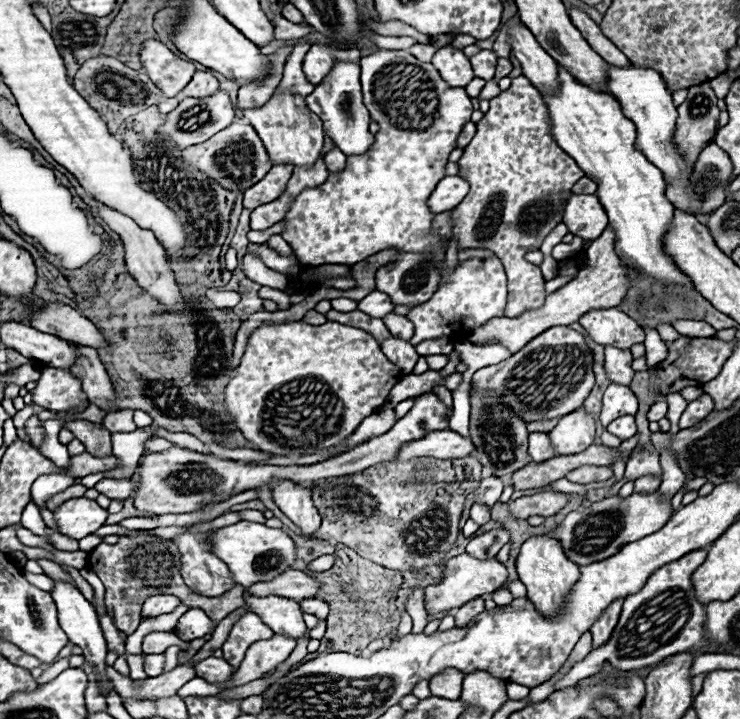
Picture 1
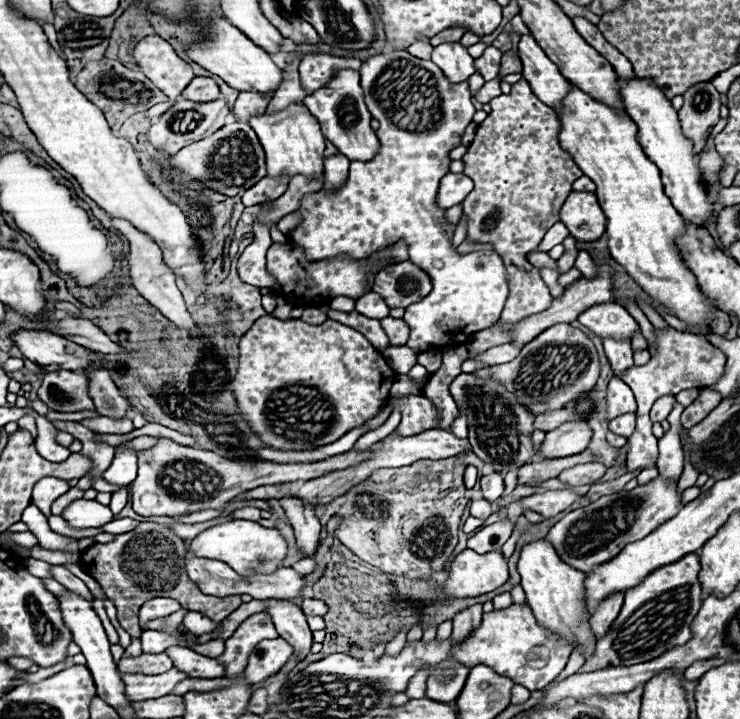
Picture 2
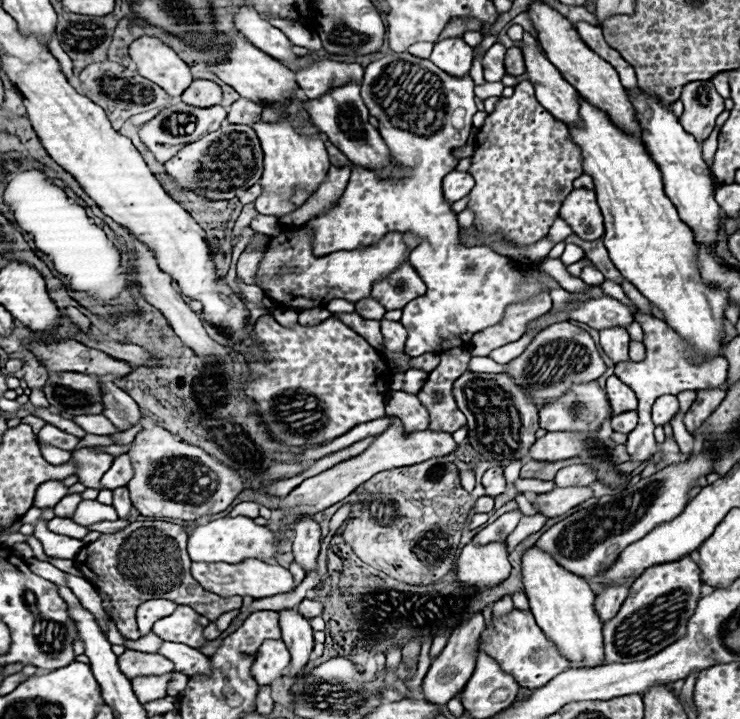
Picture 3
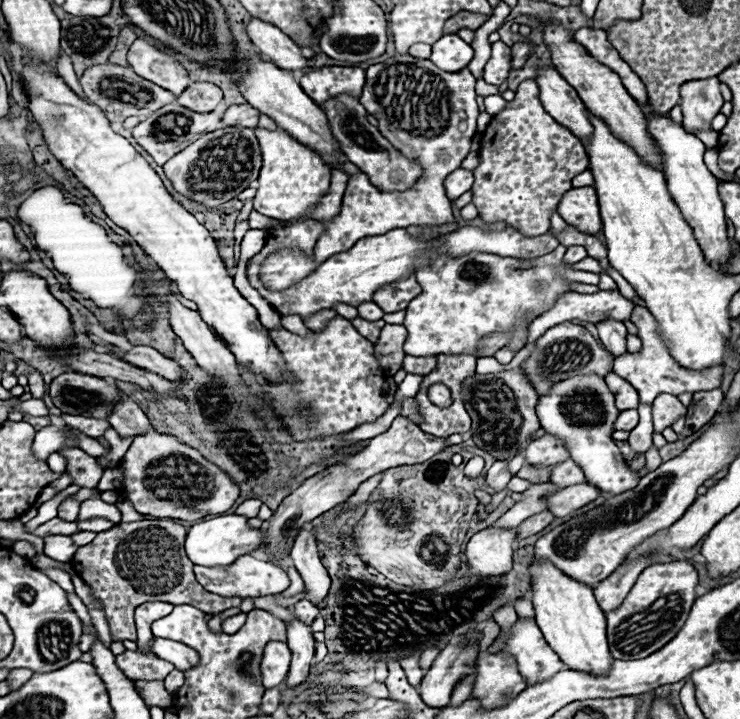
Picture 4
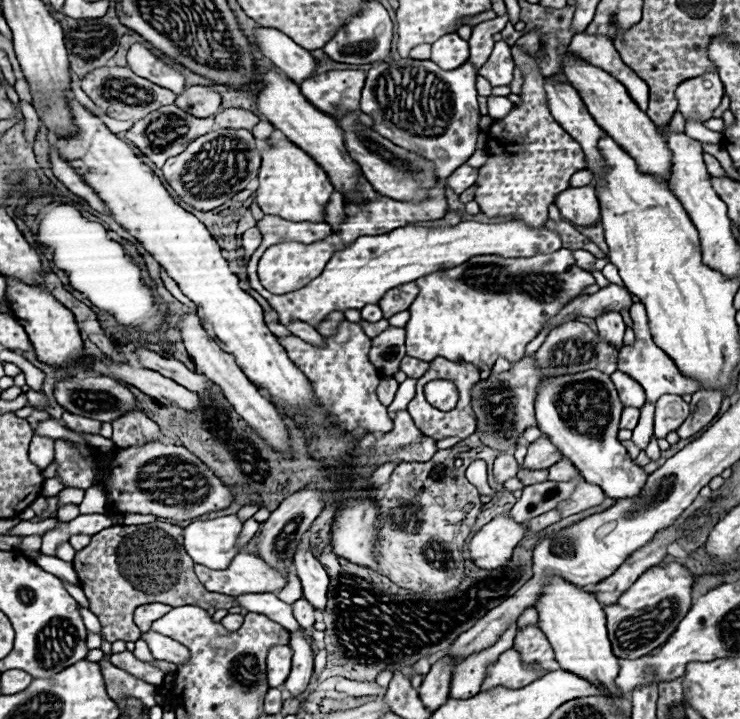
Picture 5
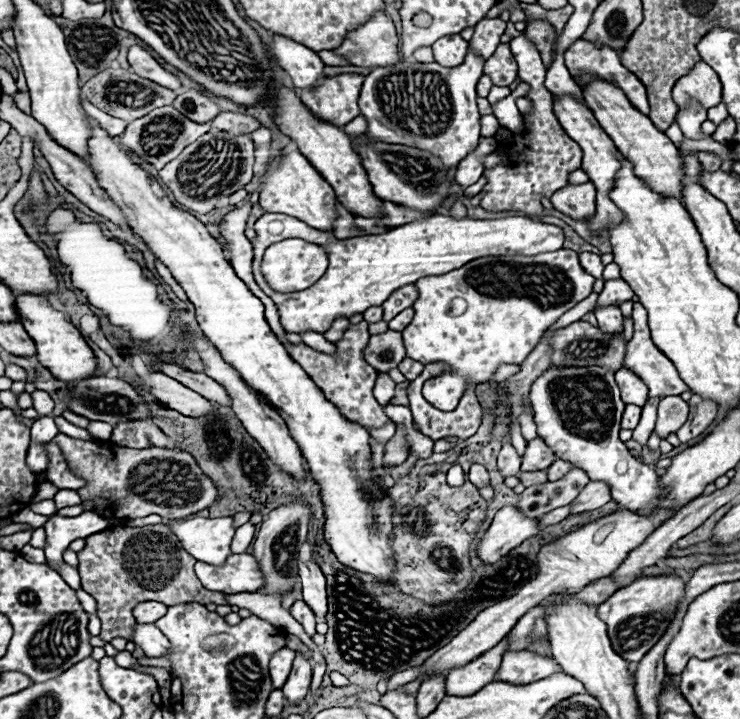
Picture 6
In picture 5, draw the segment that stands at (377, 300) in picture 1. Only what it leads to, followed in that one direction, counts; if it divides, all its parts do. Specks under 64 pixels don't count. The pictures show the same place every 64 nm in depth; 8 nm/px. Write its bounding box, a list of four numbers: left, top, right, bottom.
[360,304,382,322]

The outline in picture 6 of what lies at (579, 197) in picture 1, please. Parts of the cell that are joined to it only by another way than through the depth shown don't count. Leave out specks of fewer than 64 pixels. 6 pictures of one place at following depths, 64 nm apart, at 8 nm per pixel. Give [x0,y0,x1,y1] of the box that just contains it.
[552,182,596,220]

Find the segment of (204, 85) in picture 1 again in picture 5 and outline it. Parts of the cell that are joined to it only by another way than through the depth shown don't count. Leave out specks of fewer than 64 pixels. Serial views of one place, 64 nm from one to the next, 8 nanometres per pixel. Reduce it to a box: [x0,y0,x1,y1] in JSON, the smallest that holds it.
[176,86,220,118]

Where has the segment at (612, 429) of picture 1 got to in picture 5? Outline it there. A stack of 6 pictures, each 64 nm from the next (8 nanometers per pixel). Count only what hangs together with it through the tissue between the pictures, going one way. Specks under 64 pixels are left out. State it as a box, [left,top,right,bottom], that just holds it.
[620,406,640,430]

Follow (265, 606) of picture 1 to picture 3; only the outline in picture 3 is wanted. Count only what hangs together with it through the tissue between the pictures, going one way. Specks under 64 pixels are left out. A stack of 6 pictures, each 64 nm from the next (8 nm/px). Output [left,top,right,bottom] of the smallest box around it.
[280,610,314,678]

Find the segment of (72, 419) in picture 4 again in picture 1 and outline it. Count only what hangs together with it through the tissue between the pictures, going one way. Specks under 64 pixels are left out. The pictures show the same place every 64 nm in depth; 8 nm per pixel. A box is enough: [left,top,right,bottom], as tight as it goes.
[102,410,136,432]

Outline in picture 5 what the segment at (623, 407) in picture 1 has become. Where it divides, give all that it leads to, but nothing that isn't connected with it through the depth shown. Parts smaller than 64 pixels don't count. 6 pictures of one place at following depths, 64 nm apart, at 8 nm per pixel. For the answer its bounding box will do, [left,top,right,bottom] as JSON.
[612,370,646,408]

